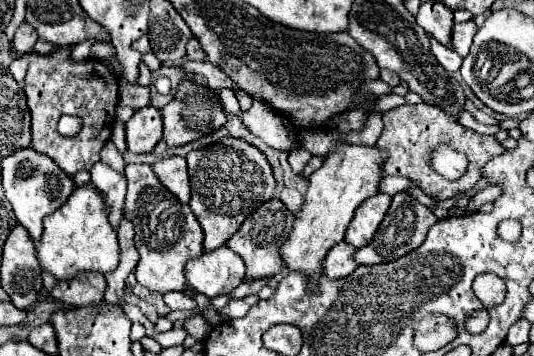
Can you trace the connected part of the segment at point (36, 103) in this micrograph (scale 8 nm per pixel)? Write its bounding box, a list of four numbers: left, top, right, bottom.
[24,47,120,175]

